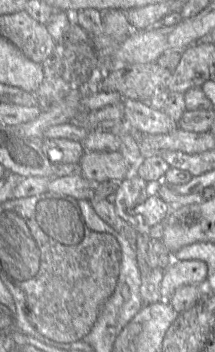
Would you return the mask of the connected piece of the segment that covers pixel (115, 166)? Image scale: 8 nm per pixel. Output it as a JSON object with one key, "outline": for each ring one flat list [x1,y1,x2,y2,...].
{"outline":[[87,151,80,160,81,174,92,183,124,180,133,169,120,151]]}

